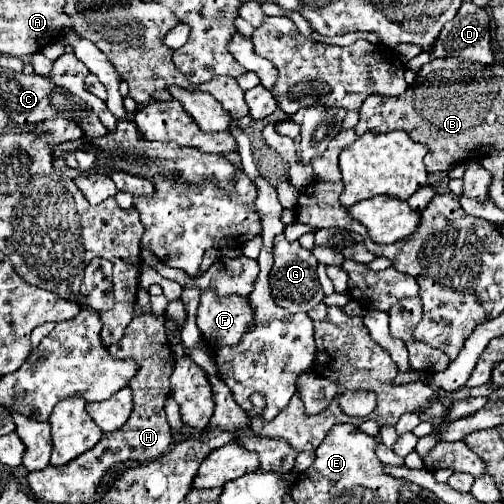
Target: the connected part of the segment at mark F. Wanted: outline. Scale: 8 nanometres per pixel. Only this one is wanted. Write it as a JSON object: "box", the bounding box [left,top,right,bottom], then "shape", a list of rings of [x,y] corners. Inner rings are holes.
{"box":[198,288,254,348],"shape":[[[214,288],[204,290],[198,308],[198,328],[208,346],[220,348],[238,342],[252,326],[254,312],[248,298],[238,294],[218,296]]]}

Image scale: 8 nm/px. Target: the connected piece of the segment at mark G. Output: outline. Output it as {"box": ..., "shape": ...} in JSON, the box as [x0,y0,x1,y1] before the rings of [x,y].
{"box":[270,234,324,312],"shape":[[[278,234],[278,238],[274,240],[274,266],[270,270],[270,288],[278,306],[288,308],[292,312],[310,312],[316,304],[324,300],[316,266],[318,266],[318,260],[310,250],[302,248],[298,240],[288,242],[284,234]]]}

